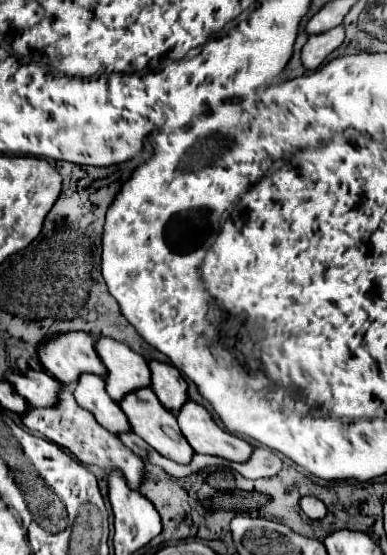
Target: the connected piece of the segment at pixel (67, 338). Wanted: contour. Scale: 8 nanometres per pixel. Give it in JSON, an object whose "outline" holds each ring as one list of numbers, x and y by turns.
{"outline":[[65,333,41,345,43,369,61,385,77,383,83,373,105,379,105,365,95,351,95,341,87,333]]}

